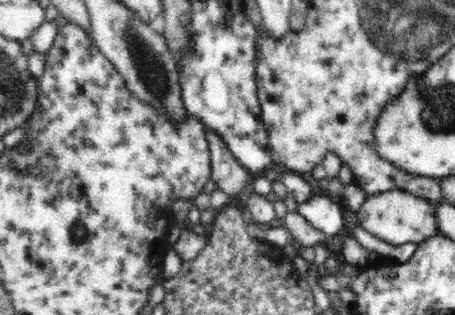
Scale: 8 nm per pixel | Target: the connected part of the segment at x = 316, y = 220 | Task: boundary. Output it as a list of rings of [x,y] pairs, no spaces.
[[[315,196],[313,200],[299,206],[299,213],[304,216],[311,226],[318,228],[327,236],[335,236],[345,226],[343,210],[333,197]]]

